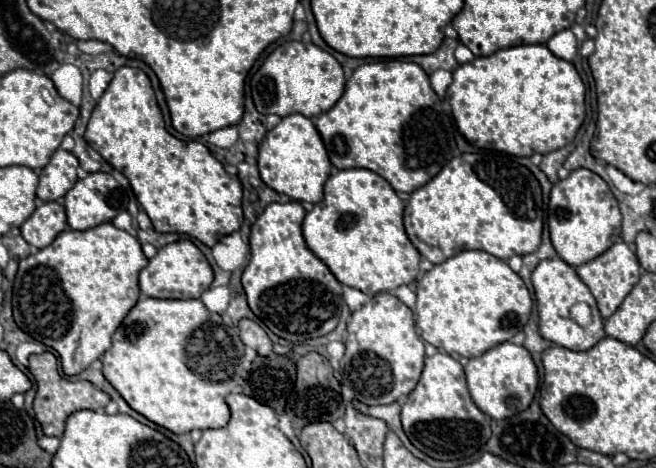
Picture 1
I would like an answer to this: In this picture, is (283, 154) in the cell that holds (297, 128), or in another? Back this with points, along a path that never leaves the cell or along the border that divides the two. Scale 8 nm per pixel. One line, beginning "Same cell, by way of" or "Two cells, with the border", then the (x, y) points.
Same cell, by way of (294, 141)

